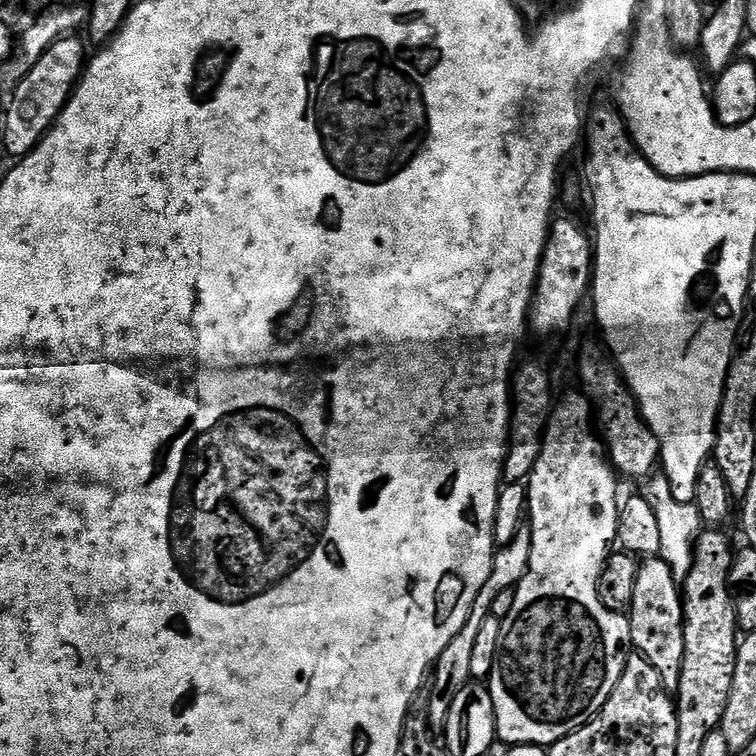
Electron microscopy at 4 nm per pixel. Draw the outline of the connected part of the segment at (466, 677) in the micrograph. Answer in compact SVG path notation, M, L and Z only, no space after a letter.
M525 526L510 538L510 542L499 545L496 549L496 557L492 560L490 578L482 585L482 590L478 590L478 598L474 598L474 606L470 606L470 614L466 618L466 626L450 638L450 643L442 654L438 654L435 664L430 673L430 710L428 711L428 725L432 731L440 734L448 727L448 715L450 706L454 706L454 698L472 680L470 674L470 661L472 661L476 636L480 628L486 623L486 618L492 615L494 601L498 599L498 593L502 590L510 590L526 578L526 570L530 566L530 550L532 549L532 529Z

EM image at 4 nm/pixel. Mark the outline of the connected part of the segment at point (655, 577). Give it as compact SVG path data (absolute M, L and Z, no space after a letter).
M648 558L640 564L638 582L634 582L634 602L630 613L632 648L658 670L664 688L670 694L678 690L684 657L684 602L678 581L662 559Z

